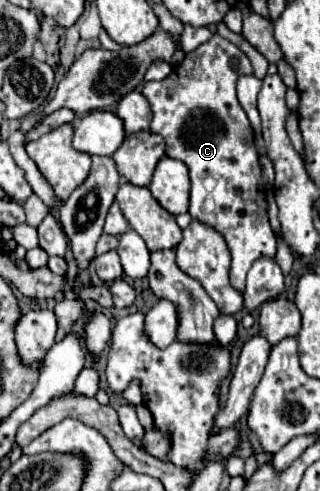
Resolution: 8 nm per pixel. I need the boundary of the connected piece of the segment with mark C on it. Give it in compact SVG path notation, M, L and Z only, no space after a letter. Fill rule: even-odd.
M214 33L198 49L186 53L184 61L170 77L144 83L142 93L150 101L154 113L150 131L164 137L168 157L188 165L192 181L190 215L224 235L232 255L230 283L238 291L244 291L250 265L258 257L276 255L276 235L268 223L264 179L254 147L254 131L236 97L238 73L252 75L248 55ZM230 57L240 59L238 71L228 65Z

